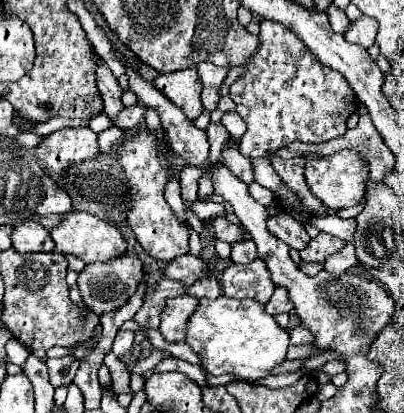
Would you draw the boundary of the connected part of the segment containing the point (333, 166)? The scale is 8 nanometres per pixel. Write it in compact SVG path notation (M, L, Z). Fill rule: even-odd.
M349 148L327 158L309 160L305 164L305 178L313 194L321 198L329 208L349 208L359 204L359 200L363 198L365 182L369 178L369 164L363 160L363 154Z

